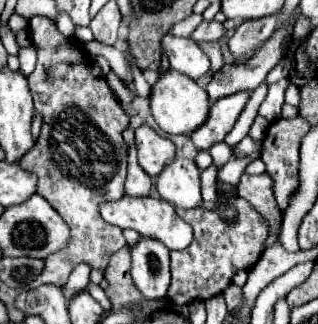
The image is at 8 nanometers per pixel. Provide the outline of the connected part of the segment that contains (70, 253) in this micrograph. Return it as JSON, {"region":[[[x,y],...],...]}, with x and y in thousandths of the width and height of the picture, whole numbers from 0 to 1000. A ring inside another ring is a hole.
{"region":[[[101,49],[94,62],[94,117],[101,142],[119,160],[119,198],[113,216],[88,235],[94,284],[107,296],[107,346],[132,358],[132,407],[119,438],[82,481],[69,481],[63,512],[88,531],[107,531],[119,543],[119,580],[113,599],[145,611],[176,654],[208,679],[220,698],[220,753],[151,790],[138,809],[138,833],[126,840],[126,877],[176,877],[201,883],[214,870],[220,840],[252,815],[277,809],[289,827],[333,827],[340,790],[365,772],[396,759],[396,741],[384,728],[377,704],[358,704],[352,691],[333,691],[308,654],[308,630],[327,617],[371,617],[390,599],[390,556],[396,556],[396,475],[403,457],[384,432],[384,401],[403,389],[409,358],[365,309],[352,272],[327,241],[308,241],[283,222],[283,173],[277,160],[239,130],[208,117],[170,62],[145,49]]]}

